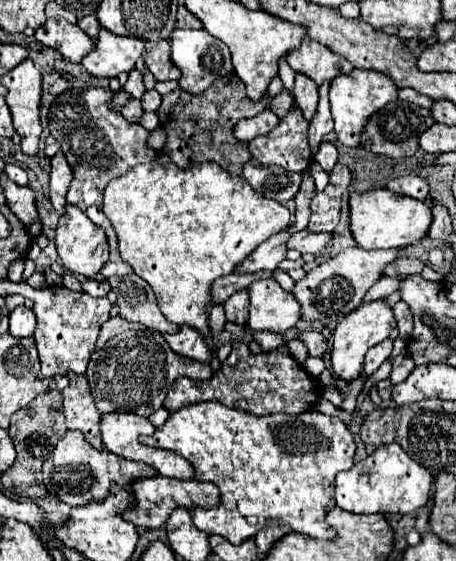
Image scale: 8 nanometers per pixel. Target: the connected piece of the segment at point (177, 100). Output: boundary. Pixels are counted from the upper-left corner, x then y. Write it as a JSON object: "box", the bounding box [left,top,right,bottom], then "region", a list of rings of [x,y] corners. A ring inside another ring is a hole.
{"box":[157,74,269,176],"region":[[[237,74],[215,80],[213,86],[209,86],[203,94],[197,96],[177,88],[163,96],[163,104],[157,110],[161,126],[167,132],[167,144],[163,150],[171,156],[173,164],[183,170],[199,162],[217,162],[229,174],[239,176],[243,164],[251,160],[251,152],[247,148],[247,142],[241,142],[233,136],[233,126],[241,118],[257,116],[261,110],[267,108],[267,104],[269,98],[263,98],[259,102],[247,98],[243,80]]]}

